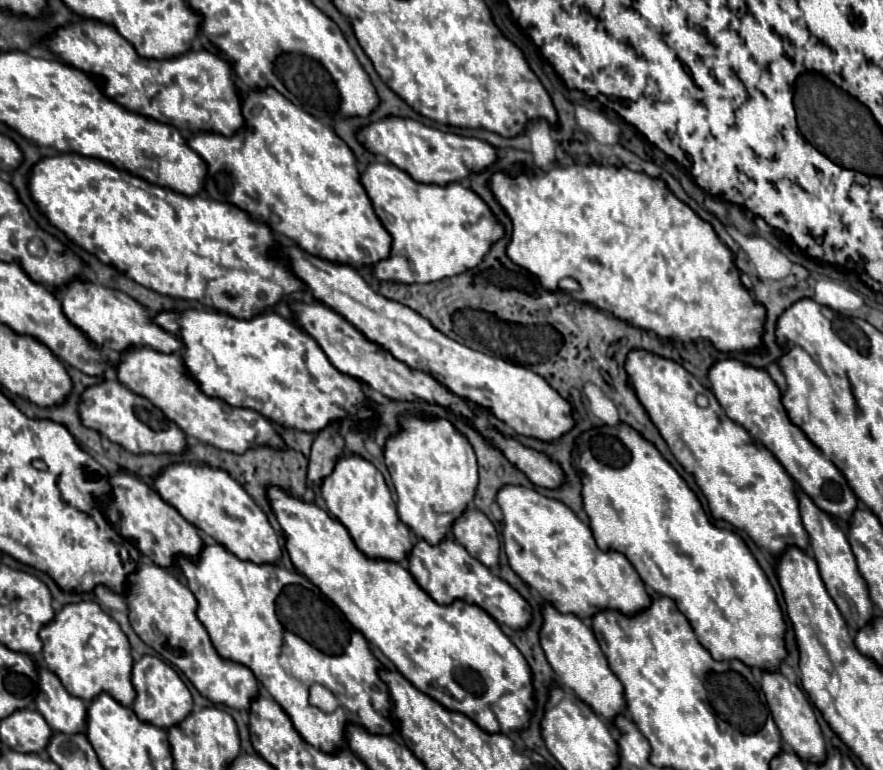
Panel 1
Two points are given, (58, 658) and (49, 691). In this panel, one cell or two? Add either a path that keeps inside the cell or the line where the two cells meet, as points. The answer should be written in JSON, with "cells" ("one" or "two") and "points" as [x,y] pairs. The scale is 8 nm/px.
{"cells":"two","points":[[43,666],[60,679],[66,691],[88,703]]}

